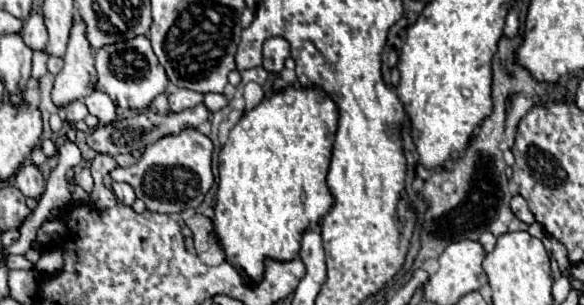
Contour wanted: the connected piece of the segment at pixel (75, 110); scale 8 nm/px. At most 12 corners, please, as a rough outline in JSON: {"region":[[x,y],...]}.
{"region":[[81,100],[65,108],[67,118],[75,124],[89,112]]}

